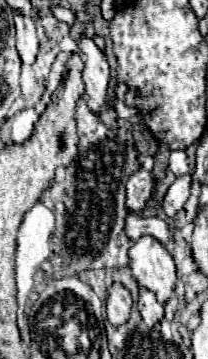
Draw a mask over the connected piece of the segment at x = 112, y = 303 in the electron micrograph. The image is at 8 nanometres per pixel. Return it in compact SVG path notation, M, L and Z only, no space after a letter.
M113 282L109 286L109 296L107 296L107 320L111 324L125 324L129 320L129 312L131 312L131 294L129 290L121 284L121 282Z

